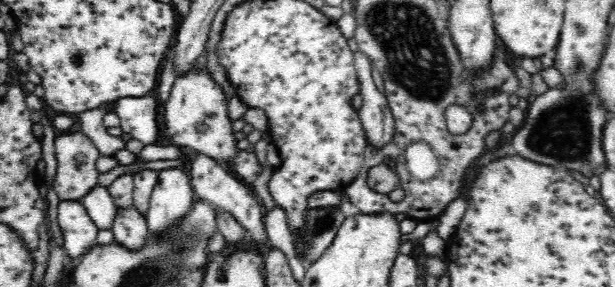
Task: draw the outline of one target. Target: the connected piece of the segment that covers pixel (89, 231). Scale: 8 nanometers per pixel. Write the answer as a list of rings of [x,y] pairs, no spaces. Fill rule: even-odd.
[[[60,200],[58,225],[65,239],[69,262],[86,252],[98,237],[98,226],[90,218],[86,207],[79,200]]]

